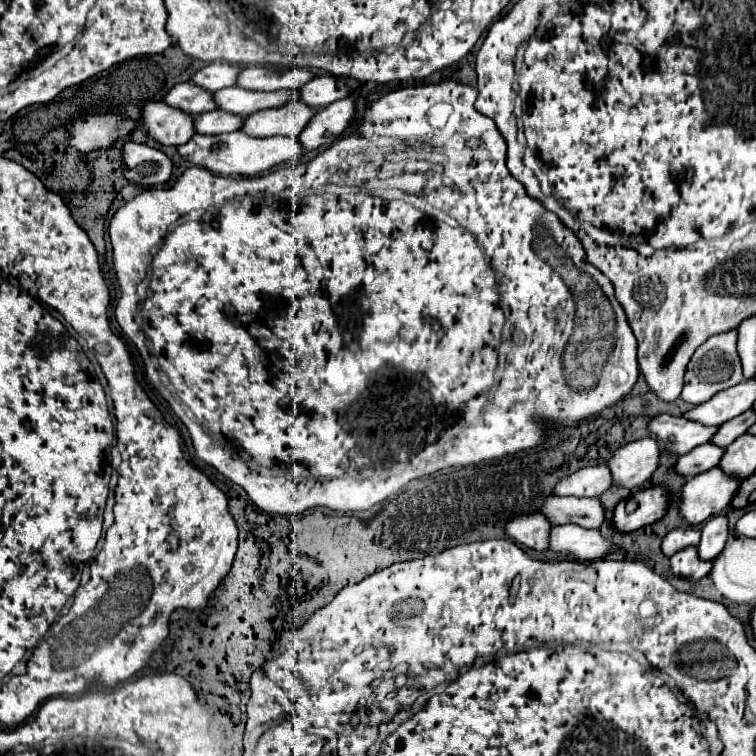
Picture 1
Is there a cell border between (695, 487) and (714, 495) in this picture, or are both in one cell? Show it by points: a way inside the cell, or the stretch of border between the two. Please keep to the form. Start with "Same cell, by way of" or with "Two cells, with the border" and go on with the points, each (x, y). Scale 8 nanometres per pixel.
Same cell, by way of (705, 486)

